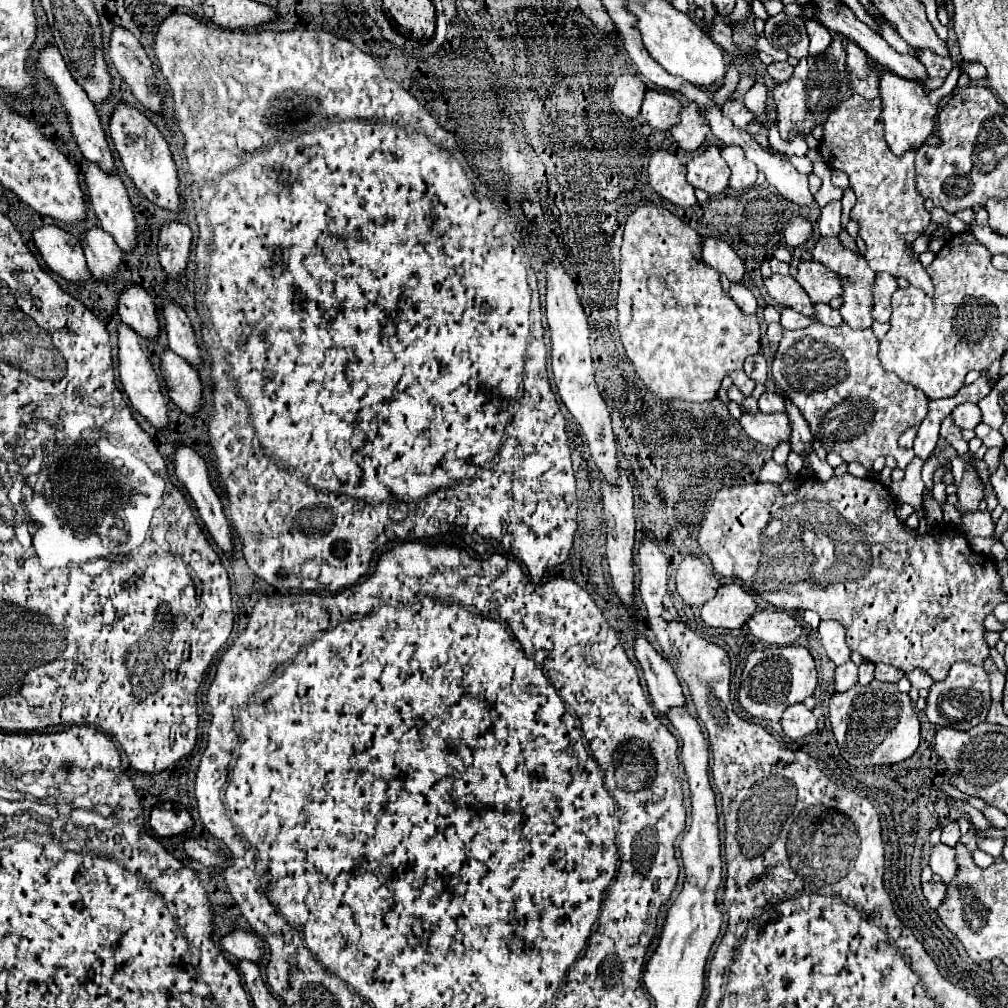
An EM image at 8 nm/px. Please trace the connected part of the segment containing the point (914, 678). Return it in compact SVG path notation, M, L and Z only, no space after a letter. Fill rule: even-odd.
M916 668L916 670L912 670L912 672L908 672L906 674L906 678L910 680L910 684L914 686L914 688L930 688L932 684L934 684L934 680L924 672L924 670L920 670L920 668Z

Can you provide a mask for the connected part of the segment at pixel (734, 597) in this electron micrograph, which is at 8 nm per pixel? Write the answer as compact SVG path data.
M730 584L720 586L718 594L702 606L700 618L712 628L736 630L742 628L754 612L756 612L754 598L740 586Z

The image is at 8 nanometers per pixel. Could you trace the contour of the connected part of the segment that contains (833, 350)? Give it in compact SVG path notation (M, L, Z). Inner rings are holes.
M814 320L804 330L784 332L772 364L772 376L776 386L798 406L802 416L808 420L812 436L822 442L826 452L840 454L846 464L860 462L866 470L872 470L872 464L878 456L892 456L900 468L906 468L914 458L912 450L898 446L898 438L906 428L924 420L928 412L928 398L922 390L908 382L904 384L896 374L882 368L878 360L878 338L872 330L852 330L848 324L842 328L830 328ZM830 386L842 386L842 392Z

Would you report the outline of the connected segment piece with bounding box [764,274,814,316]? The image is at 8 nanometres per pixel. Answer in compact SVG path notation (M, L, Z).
M772 274L772 278L764 280L764 286L770 298L780 306L788 306L800 314L814 316L814 304L810 302L808 294L802 290L802 286L796 282L794 276Z

